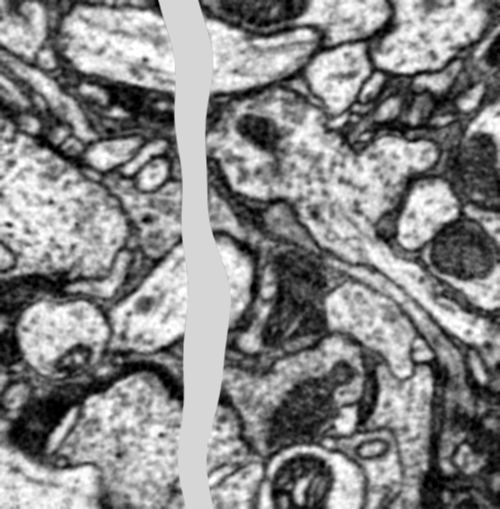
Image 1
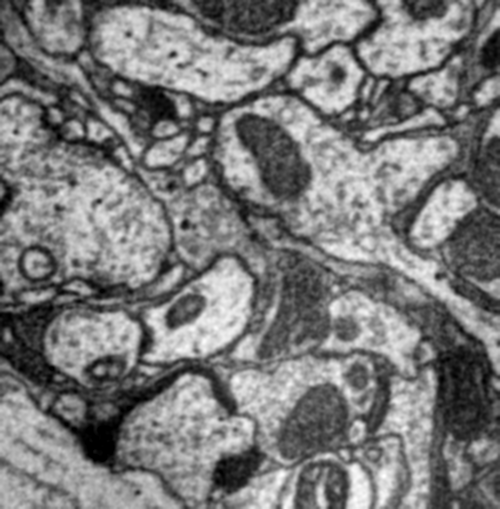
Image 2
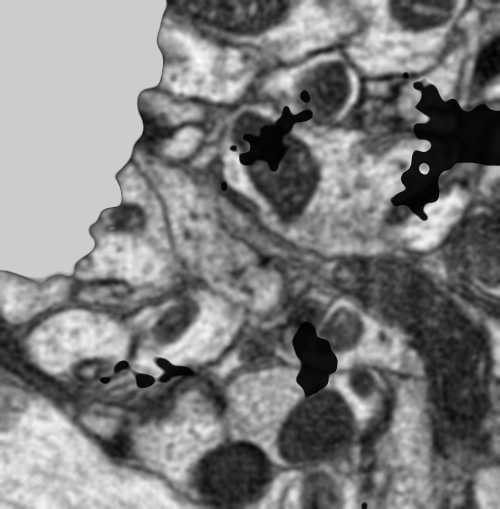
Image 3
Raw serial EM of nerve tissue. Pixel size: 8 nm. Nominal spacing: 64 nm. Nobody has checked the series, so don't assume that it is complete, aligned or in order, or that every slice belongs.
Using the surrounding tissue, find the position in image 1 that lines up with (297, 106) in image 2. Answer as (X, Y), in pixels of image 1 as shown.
(300, 103)

